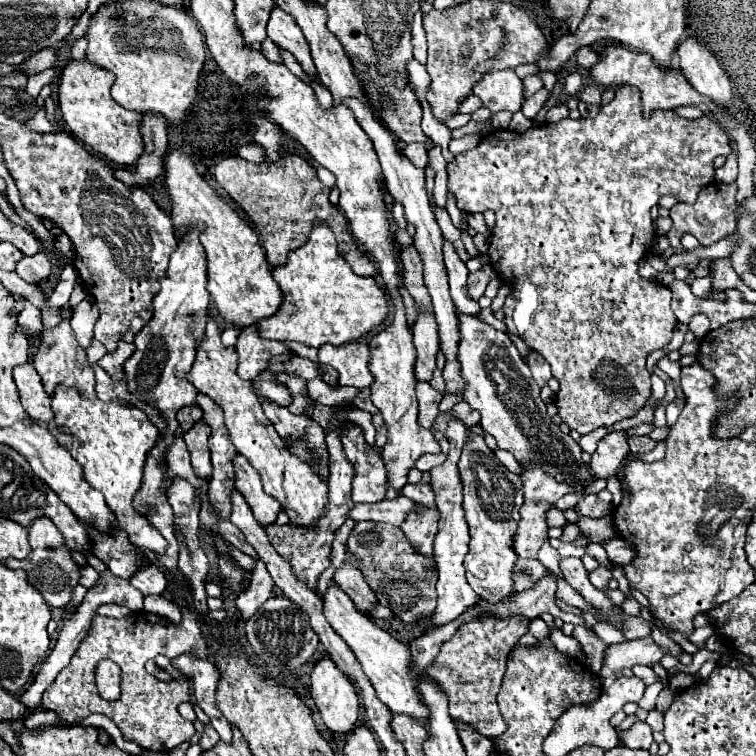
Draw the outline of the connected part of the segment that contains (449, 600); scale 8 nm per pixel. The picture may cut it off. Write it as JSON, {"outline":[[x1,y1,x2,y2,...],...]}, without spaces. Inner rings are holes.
{"outline":[[450,420,448,424,448,442,450,442,450,452,444,464,436,466,430,470,432,476,432,490,436,494,436,506,440,510,440,532,436,534,434,540,434,560,438,566,438,606,436,612,432,616,432,624,446,624,454,618,458,618,466,608,474,606,480,598,476,596,476,592,470,588,468,580,466,580,466,568,464,568,464,558,468,554,468,524,464,520,464,512,462,512,462,484,460,484,460,476,458,476,458,458,462,452,462,444,466,440,466,426,460,420]]}

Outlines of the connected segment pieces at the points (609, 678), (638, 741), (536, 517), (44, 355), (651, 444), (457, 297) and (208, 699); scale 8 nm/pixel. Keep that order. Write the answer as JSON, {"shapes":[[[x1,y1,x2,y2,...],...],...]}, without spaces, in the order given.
{"shapes":[[[650,636,638,640,624,640,620,644,608,644,602,670,598,672,602,686,608,688,616,680,616,672,620,672,622,668,632,668,634,664,654,666,662,656,664,650,656,646]],[[636,722,632,728,620,730,618,738,628,748,644,748,644,750,648,750,650,744,652,744,652,730,650,730,650,726,646,722]],[[524,502,520,508,520,522,514,534,512,548,518,557,537,559,540,546,548,540,548,526,546,526,546,510,552,504,542,502]],[[68,306,60,308,60,316,62,316,62,322,58,326,42,330,40,346,38,346,38,352,32,358,32,364,34,364,36,372,42,376,42,384,44,384,48,394,52,394,58,384,64,384,64,386,74,386,80,392,86,392,86,396,90,396,90,398,96,398,96,392,94,392,94,370,86,362,86,350,78,344,74,332,70,328,72,308,68,308]],[[632,436,628,440,628,444,630,444,632,454,644,454,644,452,650,452,656,448,656,442,650,436]],[[450,240,444,242,444,266,448,270,448,280,450,280,450,296,454,300,454,304,458,306,460,312,478,316,480,306,478,302,470,300,470,296,466,294,466,278,468,278,468,270,464,266,464,262,460,260,454,244]],[[180,654,172,660,172,666,190,678,196,704,210,718,210,724,220,734,220,740,230,742,232,740,230,722,218,710,216,698,214,698,216,684,218,684,218,670,214,668,214,664,210,660,202,660,194,654]]]}

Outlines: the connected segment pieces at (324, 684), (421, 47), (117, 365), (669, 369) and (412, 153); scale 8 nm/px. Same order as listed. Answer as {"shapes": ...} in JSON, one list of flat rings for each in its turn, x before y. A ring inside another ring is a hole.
{"shapes":[[[322,656,310,676,310,694,324,724,334,732,348,732,358,720,358,694,354,684,338,672,330,656]],[[422,12,414,16,412,22,412,40,414,40,414,58,426,66,426,32,422,28]],[[120,342,114,352,108,352,104,358,98,360,98,366,102,366,112,380,120,380,120,378,122,378,122,364,124,364,124,360,126,360,132,352,134,352,134,344]],[[660,358,658,368,672,378,676,399,681,399,684,394,680,385,680,364,678,364,678,362,670,362,668,358]],[[420,144,408,146,408,148,406,148,406,156,412,160,412,164,414,164,414,166,418,166,418,168,422,168,422,170,428,166,426,152,424,152,424,148,422,148]]]}

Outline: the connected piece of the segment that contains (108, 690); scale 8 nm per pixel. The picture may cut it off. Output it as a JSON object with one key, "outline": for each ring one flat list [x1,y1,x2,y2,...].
{"outline":[[100,660,96,666,96,688,104,700,120,698,120,666,112,660]]}

